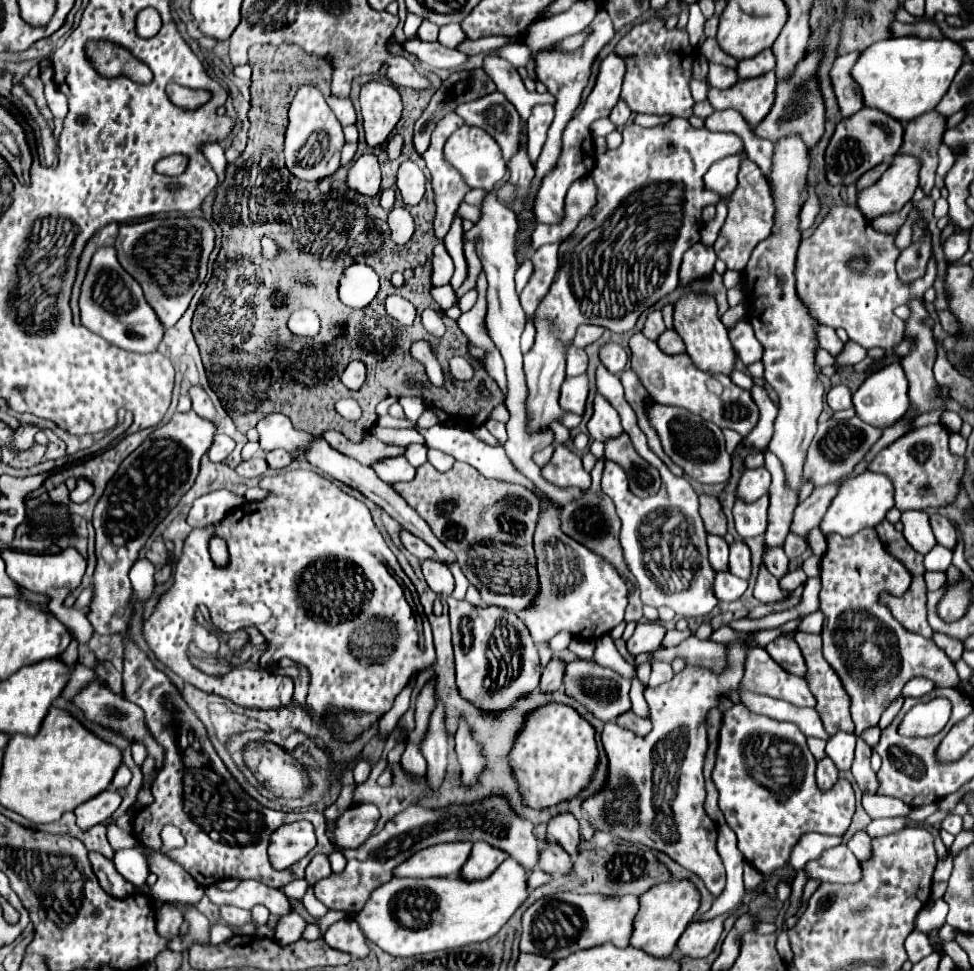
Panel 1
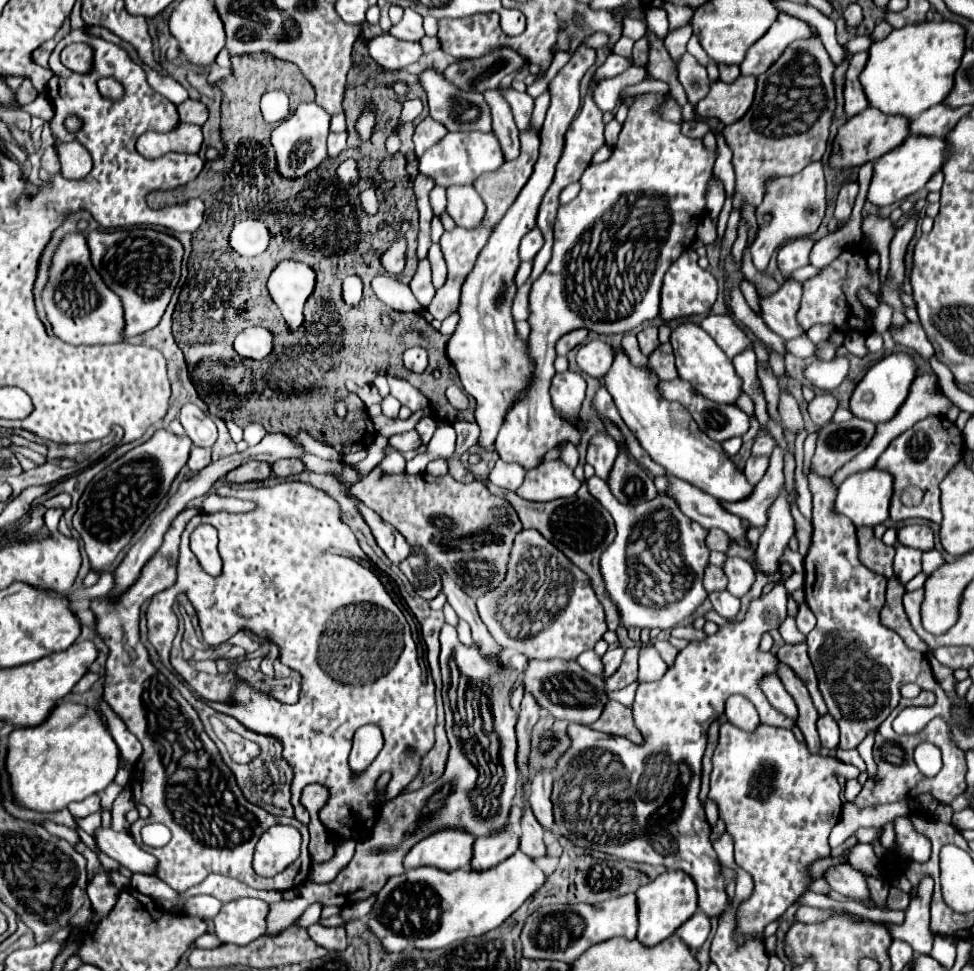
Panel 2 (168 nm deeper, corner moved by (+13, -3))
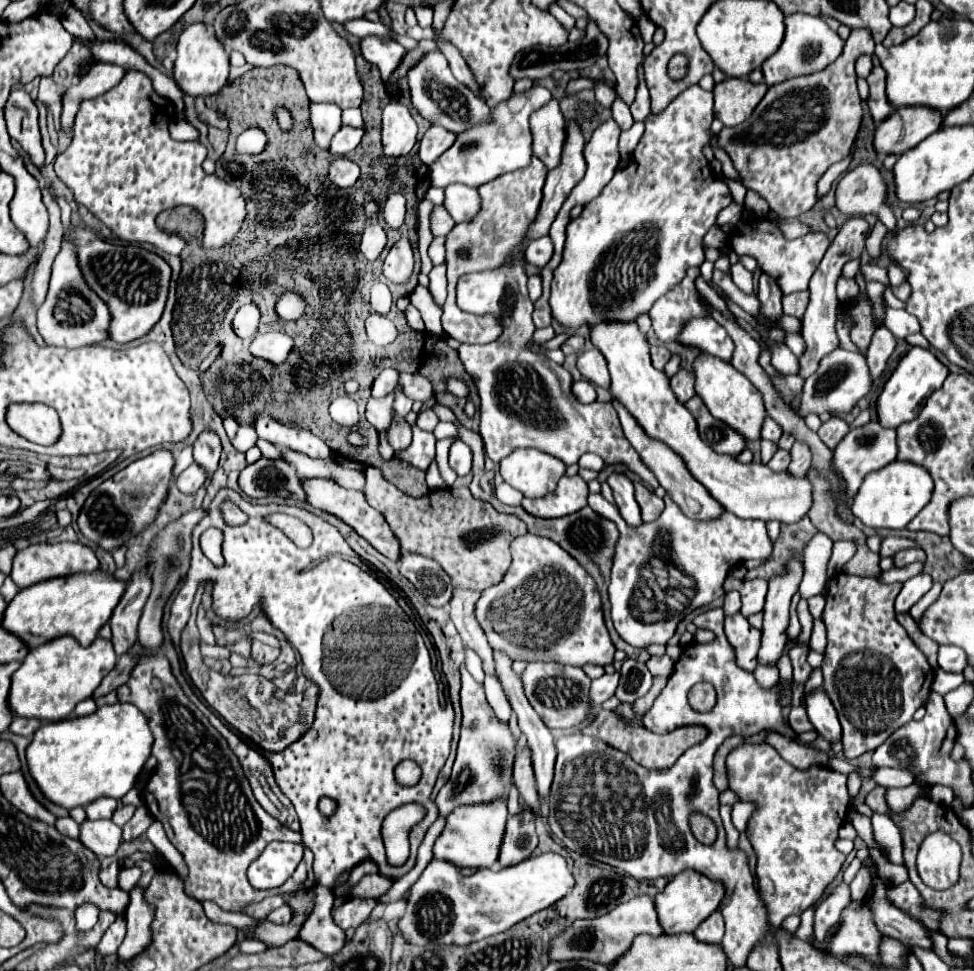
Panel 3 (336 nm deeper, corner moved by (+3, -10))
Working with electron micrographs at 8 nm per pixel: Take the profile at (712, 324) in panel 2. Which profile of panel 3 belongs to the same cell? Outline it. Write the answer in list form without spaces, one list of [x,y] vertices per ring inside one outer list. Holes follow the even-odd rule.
[[[699,317],[687,321],[677,341],[693,345],[699,351],[711,353],[723,361],[731,361],[735,351],[735,343],[729,337],[729,333],[711,317]]]

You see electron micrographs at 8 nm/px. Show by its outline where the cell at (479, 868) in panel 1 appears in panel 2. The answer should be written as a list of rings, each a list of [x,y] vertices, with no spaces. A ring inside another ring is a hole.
[[[501,828],[501,832],[495,832],[493,836],[481,836],[475,842],[475,854],[473,854],[473,870],[489,870],[509,856],[513,856],[519,850],[519,836],[507,828]]]

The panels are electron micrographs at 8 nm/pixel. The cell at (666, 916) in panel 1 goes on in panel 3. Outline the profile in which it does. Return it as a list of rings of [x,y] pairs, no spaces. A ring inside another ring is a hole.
[[[681,871],[675,875],[661,893],[655,895],[655,909],[659,913],[659,923],[665,935],[677,933],[693,933],[699,923],[703,923],[723,899],[723,885],[707,879],[697,871]]]

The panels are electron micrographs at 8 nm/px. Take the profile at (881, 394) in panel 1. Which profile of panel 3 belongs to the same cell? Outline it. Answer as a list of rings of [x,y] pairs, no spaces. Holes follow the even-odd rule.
[[[913,347],[899,361],[897,369],[893,371],[893,375],[885,383],[881,395],[877,397],[877,419],[879,419],[879,423],[883,423],[883,427],[895,429],[901,423],[913,421],[919,415],[919,409],[923,407],[923,403],[927,401],[927,397],[943,385],[943,381],[945,381],[947,375],[949,375],[947,367],[929,349]]]

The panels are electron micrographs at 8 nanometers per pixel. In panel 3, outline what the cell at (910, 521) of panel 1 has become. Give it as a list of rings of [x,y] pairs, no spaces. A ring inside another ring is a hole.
[[[919,573],[919,575],[907,579],[895,601],[895,611],[897,613],[909,611],[911,605],[917,603],[929,589],[931,589],[931,575],[927,575],[927,573]]]

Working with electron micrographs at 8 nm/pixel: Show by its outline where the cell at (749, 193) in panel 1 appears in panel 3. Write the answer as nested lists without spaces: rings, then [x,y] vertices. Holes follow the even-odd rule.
[[[851,29],[851,39],[847,39],[845,53],[837,61],[811,75],[799,75],[783,83],[771,85],[765,93],[765,99],[753,111],[751,119],[737,127],[723,127],[723,131],[719,133],[719,145],[729,153],[735,169],[743,177],[743,185],[757,191],[769,203],[775,215],[783,219],[793,219],[809,211],[815,205],[815,183],[819,181],[819,177],[827,171],[829,165],[849,157],[863,115],[861,97],[855,83],[855,59],[859,55],[871,55],[873,49],[875,41],[869,29]]]

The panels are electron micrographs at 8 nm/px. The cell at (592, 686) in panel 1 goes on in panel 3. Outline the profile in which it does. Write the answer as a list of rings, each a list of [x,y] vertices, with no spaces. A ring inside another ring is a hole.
[[[535,661],[529,663],[525,673],[521,675],[523,685],[525,685],[525,695],[533,709],[539,713],[543,723],[549,729],[565,729],[579,725],[589,719],[591,715],[591,701],[589,701],[589,689],[591,689],[591,679],[585,675],[583,669],[571,667],[571,665],[561,665],[561,663],[545,663],[545,661]]]

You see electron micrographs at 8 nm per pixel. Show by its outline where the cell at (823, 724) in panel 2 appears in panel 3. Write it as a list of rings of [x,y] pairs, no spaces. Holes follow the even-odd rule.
[[[815,689],[807,697],[807,715],[813,727],[819,735],[823,735],[827,741],[841,741],[841,723],[837,719],[837,711],[827,699],[827,693],[823,689]]]

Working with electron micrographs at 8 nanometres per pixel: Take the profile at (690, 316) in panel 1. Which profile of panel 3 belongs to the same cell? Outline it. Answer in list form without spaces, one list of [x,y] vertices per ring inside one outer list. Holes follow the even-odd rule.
[[[699,353],[695,357],[693,371],[695,371],[695,393],[705,401],[711,415],[735,427],[735,431],[745,435],[745,439],[759,439],[763,419],[767,417],[759,389],[743,373],[739,373],[731,363],[721,361],[719,357],[713,357],[709,353],[703,353],[703,355]]]

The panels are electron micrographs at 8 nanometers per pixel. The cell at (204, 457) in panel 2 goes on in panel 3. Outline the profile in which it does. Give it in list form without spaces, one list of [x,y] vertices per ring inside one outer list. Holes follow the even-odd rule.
[[[191,463],[179,477],[177,477],[177,487],[183,493],[195,493],[203,483],[207,481],[207,471],[199,463]]]

